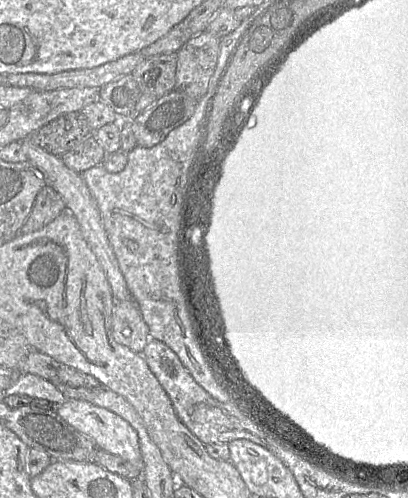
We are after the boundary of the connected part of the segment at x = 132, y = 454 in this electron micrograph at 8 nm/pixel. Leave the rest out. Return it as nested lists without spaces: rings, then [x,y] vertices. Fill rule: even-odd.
[[[67,400],[56,412],[73,428],[91,438],[99,449],[117,455],[143,470],[138,434],[119,415],[86,400]]]

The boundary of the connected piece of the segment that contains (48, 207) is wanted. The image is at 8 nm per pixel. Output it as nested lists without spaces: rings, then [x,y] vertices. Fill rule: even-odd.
[[[45,185],[37,194],[32,210],[20,234],[27,234],[42,229],[63,211],[66,205],[61,195],[49,185]]]

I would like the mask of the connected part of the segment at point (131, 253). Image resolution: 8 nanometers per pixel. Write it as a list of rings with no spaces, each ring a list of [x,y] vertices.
[[[252,14],[249,15],[244,20],[241,20],[235,30],[220,39],[219,56],[214,73],[209,81],[208,90],[198,101],[192,116],[186,122],[173,129],[162,142],[151,148],[137,145],[128,153],[128,161],[125,168],[118,173],[108,172],[103,163],[80,173],[97,201],[108,240],[118,260],[119,268],[124,276],[131,298],[139,307],[149,328],[150,339],[159,340],[173,350],[197,384],[214,399],[223,403],[227,403],[229,397],[217,385],[209,370],[196,340],[186,306],[184,287],[179,272],[178,237],[180,220],[181,223],[183,222],[182,203],[188,182],[189,168],[196,151],[206,105],[214,93],[218,79],[238,44],[240,36],[245,31],[246,26],[254,21],[256,17],[252,16]]]

